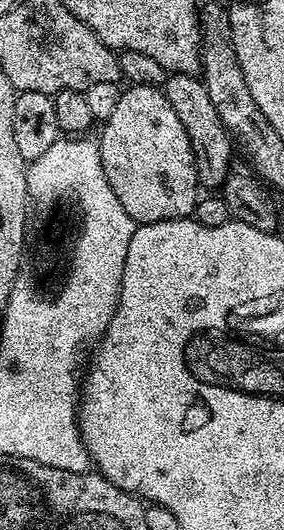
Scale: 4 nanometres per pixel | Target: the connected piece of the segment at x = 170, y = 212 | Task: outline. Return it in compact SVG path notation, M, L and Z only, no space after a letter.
M128 85L121 92L110 119L102 123L101 129L104 130L98 134L98 140L102 171L106 171L106 179L110 179L110 188L114 190L118 203L122 203L126 215L130 215L137 226L188 219L195 214L198 182L194 151L186 135L186 127L182 127L182 119L174 115L174 107L170 107L170 99L166 99L163 88L154 85Z

